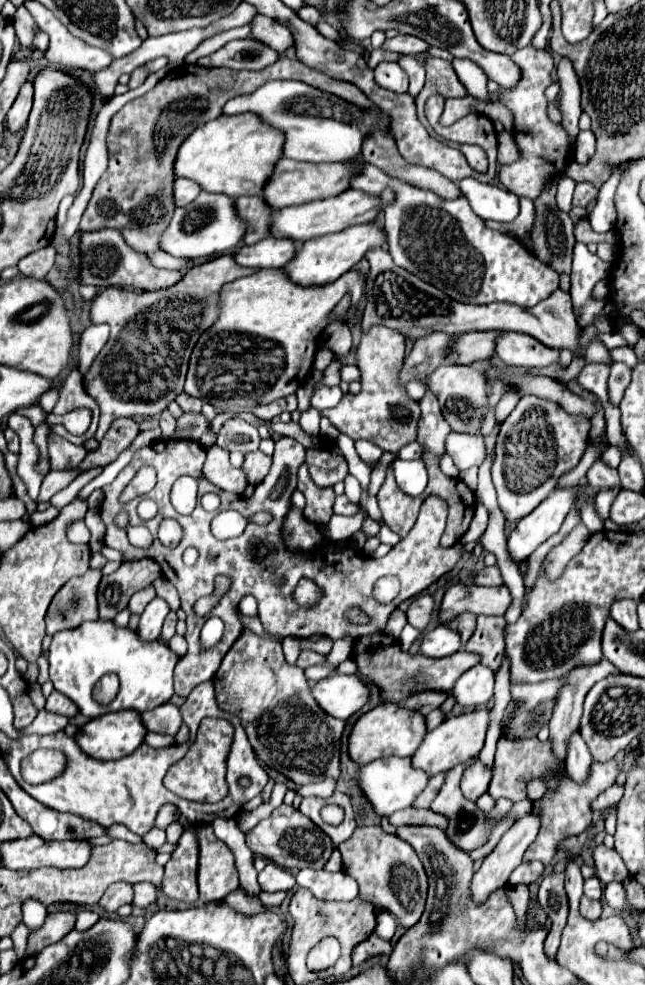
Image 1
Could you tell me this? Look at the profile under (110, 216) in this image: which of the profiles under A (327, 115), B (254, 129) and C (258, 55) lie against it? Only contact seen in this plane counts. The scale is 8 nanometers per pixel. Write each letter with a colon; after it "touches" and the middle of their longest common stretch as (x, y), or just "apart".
A: touches (306, 84)
B: touches (186, 138)
C: touches (237, 69)

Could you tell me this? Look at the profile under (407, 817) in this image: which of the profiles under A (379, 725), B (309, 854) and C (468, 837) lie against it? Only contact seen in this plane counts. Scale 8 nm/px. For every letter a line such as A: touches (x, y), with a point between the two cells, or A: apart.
A: apart
B: apart
C: touches (442, 814)

